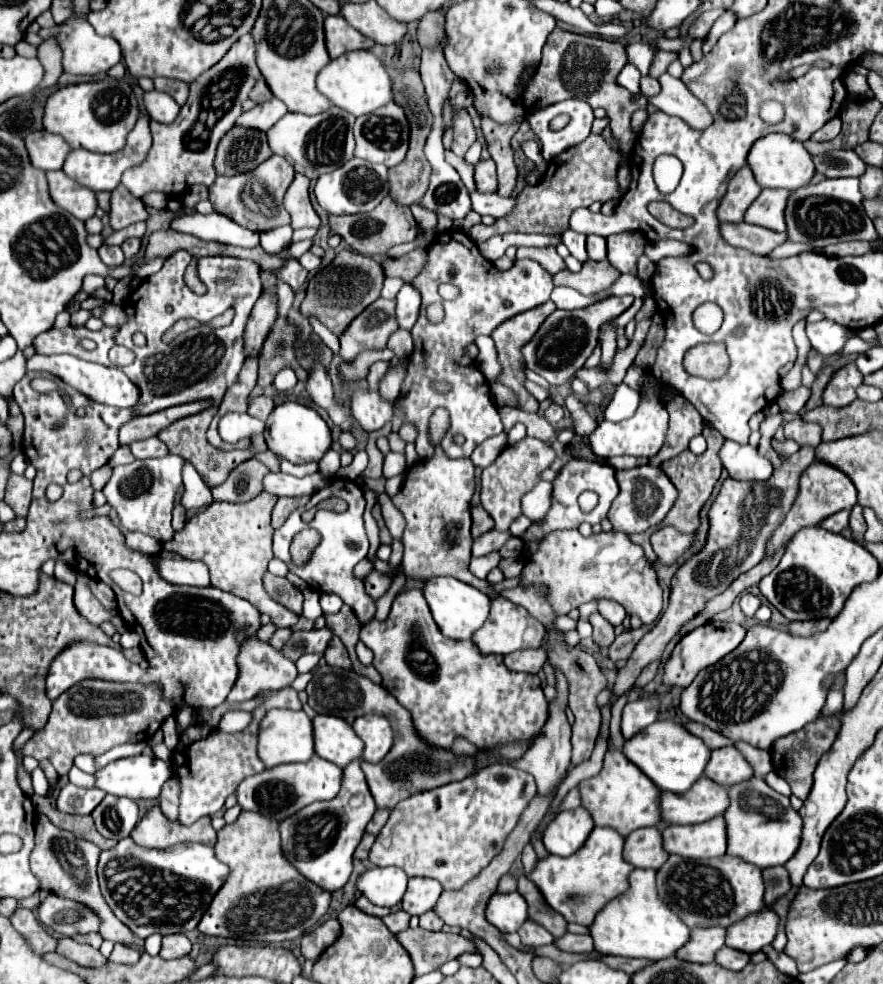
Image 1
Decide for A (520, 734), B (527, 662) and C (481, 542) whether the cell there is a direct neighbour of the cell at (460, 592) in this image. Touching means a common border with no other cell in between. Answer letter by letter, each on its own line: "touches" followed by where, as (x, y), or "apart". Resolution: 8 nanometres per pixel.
A: touches (436, 623)
B: apart
C: apart

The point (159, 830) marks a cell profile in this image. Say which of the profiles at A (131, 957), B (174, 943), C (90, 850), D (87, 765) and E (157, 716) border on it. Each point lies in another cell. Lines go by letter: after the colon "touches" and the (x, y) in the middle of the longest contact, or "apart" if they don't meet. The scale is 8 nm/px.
A: apart
B: apart
C: apart
D: apart
E: apart

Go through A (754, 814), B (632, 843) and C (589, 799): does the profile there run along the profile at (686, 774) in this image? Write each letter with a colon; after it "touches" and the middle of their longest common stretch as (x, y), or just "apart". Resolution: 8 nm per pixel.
A: apart
B: apart
C: touches (640, 770)

